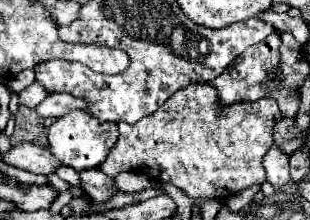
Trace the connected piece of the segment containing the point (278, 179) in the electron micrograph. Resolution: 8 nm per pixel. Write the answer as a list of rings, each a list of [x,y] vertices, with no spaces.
[[[271,146],[271,150],[263,158],[263,166],[265,166],[265,172],[267,172],[267,182],[271,182],[273,188],[281,190],[291,180],[289,156],[285,152],[281,152],[279,148]]]

